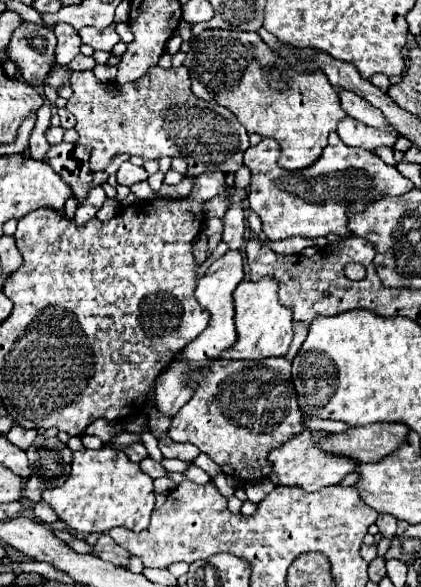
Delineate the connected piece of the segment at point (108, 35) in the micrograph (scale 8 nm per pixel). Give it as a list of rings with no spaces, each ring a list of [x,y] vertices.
[[[114,25],[102,29],[102,31],[98,31],[98,29],[94,29],[94,27],[84,27],[84,29],[78,31],[78,35],[82,37],[82,43],[90,45],[92,49],[102,49],[102,51],[108,51],[108,53],[110,53],[112,47],[120,41],[120,37],[118,37]]]

